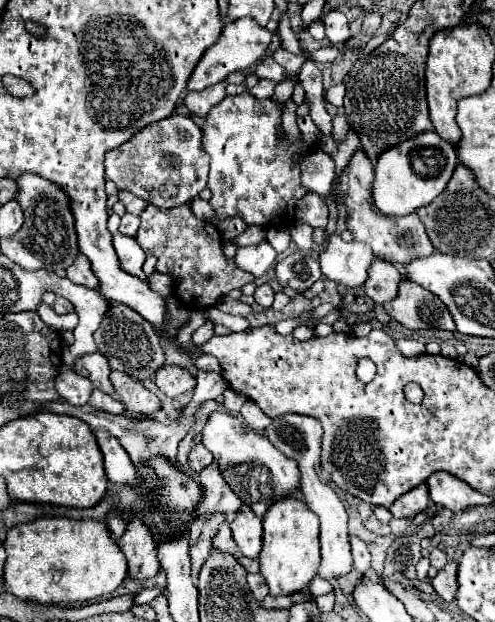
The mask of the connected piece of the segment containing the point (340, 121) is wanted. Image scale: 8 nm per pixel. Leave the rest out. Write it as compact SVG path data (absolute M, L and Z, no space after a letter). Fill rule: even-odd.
M337 114L337 116L333 116L333 132L331 132L337 140L341 140L341 138L345 138L345 134L347 134L347 118L345 118L345 114Z

